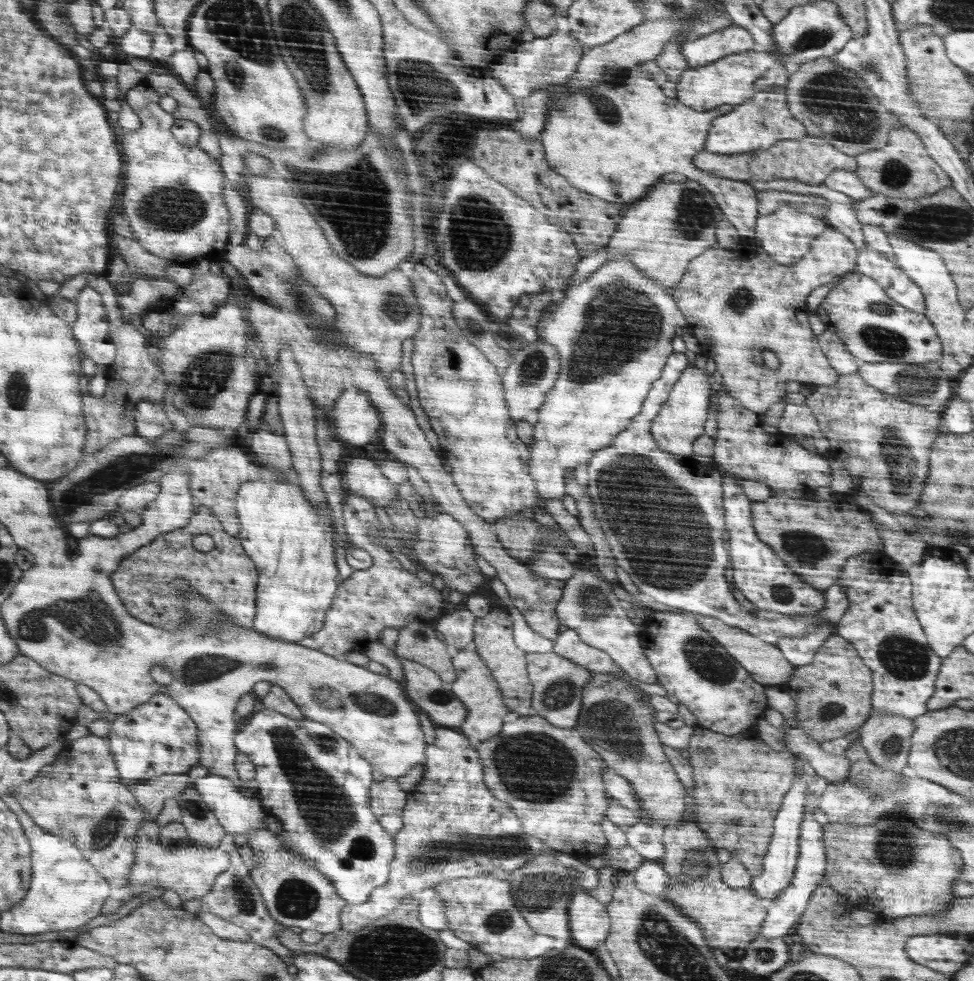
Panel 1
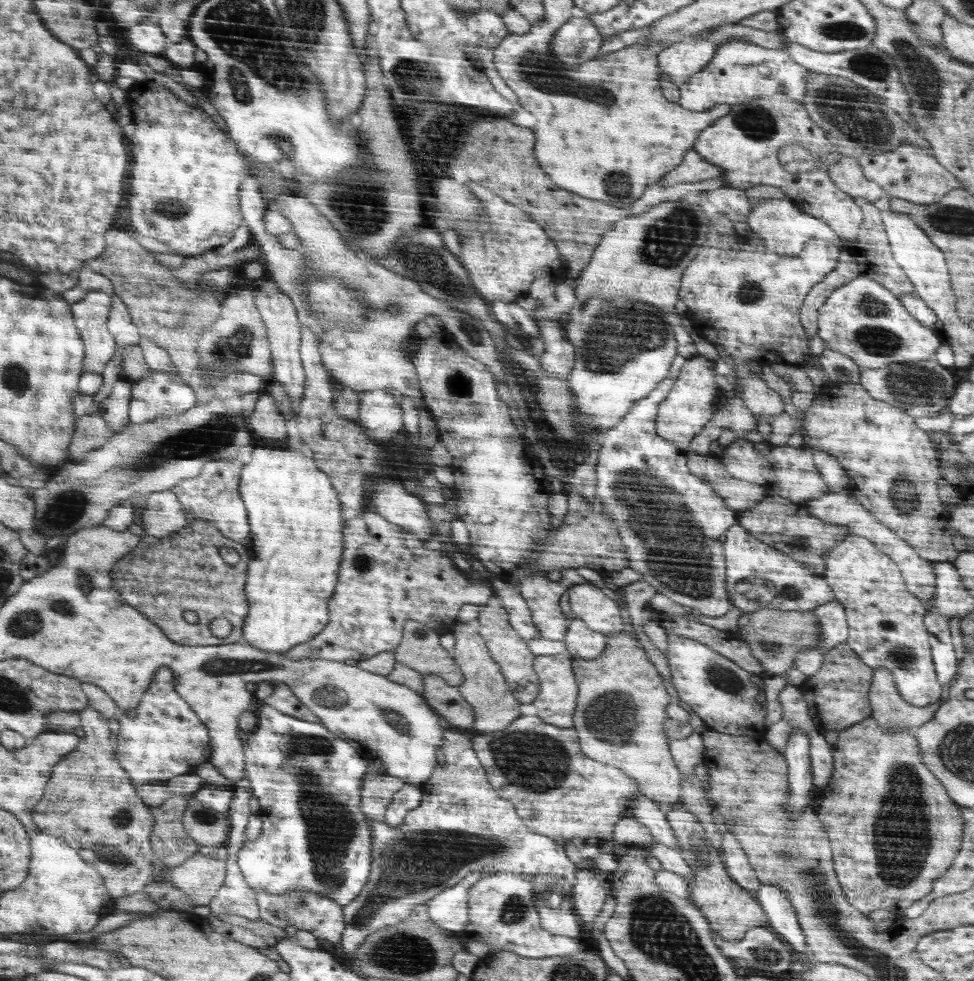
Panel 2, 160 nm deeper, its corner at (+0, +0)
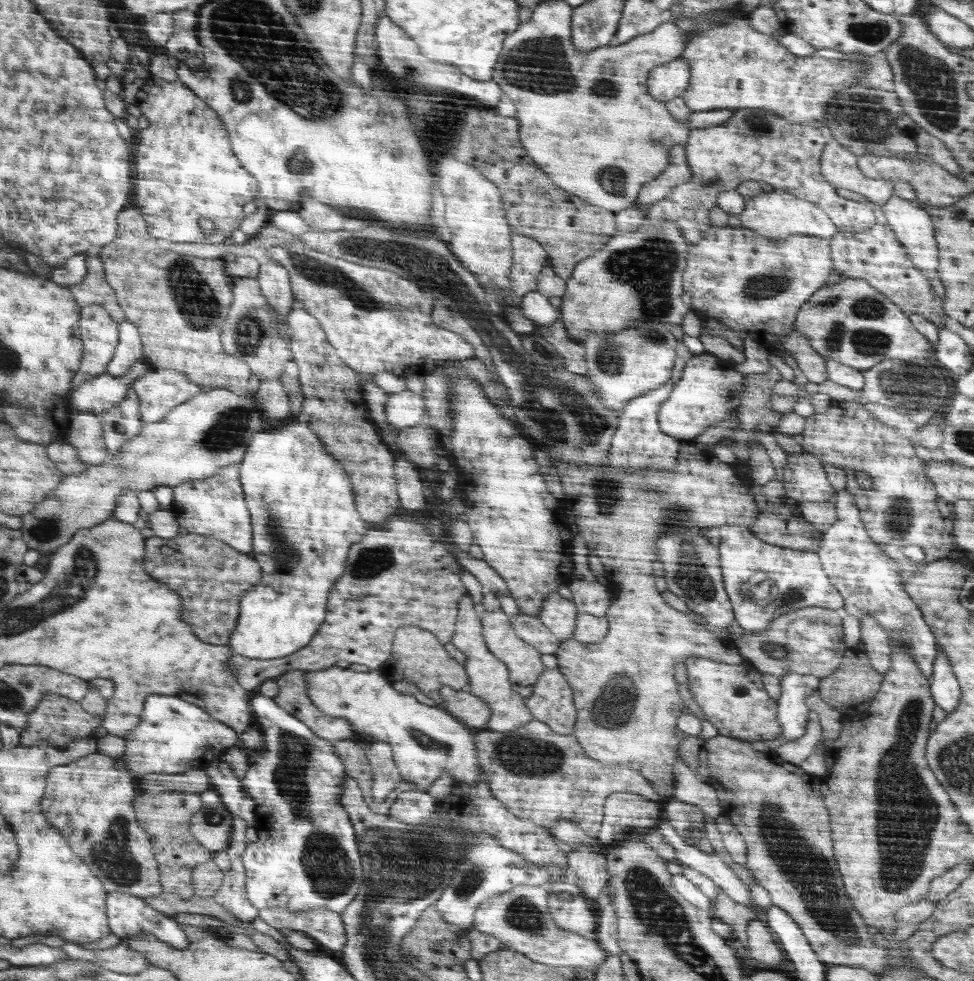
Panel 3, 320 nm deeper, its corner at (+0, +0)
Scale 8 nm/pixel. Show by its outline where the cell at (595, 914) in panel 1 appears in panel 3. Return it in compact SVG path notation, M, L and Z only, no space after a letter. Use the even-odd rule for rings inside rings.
M578 845L567 853L569 874L580 886L584 896L594 903L611 874L606 872L606 856L594 846Z

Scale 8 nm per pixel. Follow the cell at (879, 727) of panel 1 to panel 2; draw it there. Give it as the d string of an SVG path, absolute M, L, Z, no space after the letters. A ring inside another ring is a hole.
M876 667L870 692L871 717L889 731L914 730L932 720L935 710L944 703L941 699L927 707L912 707L898 694L891 672Z

